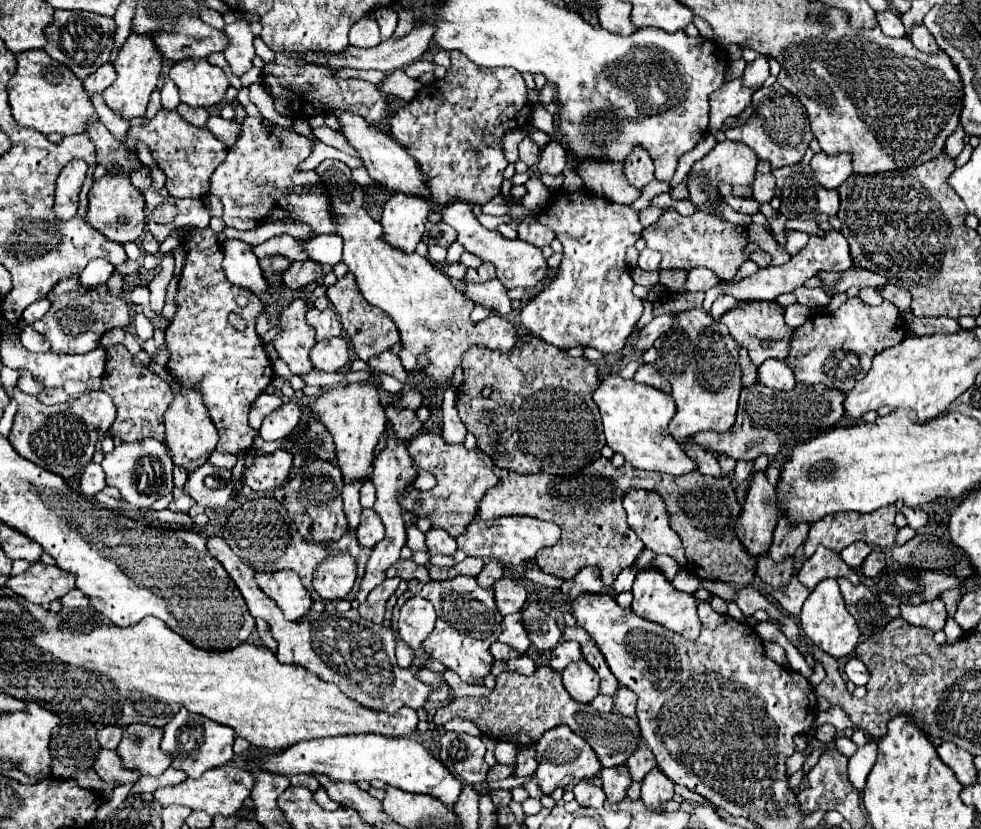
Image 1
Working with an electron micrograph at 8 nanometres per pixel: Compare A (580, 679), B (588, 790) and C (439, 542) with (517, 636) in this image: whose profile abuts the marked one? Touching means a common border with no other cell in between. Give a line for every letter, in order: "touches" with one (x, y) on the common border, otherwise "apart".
A: apart
B: apart
C: apart

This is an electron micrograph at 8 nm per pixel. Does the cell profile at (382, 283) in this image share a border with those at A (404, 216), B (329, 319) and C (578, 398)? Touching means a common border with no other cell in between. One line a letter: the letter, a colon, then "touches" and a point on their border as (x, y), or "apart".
A: touches (390, 243)
B: apart
C: touches (490, 349)

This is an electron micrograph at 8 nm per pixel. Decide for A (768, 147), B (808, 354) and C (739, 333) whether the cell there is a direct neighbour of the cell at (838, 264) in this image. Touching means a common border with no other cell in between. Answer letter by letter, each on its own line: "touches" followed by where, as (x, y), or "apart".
A: apart
B: apart
C: touches (762, 300)

